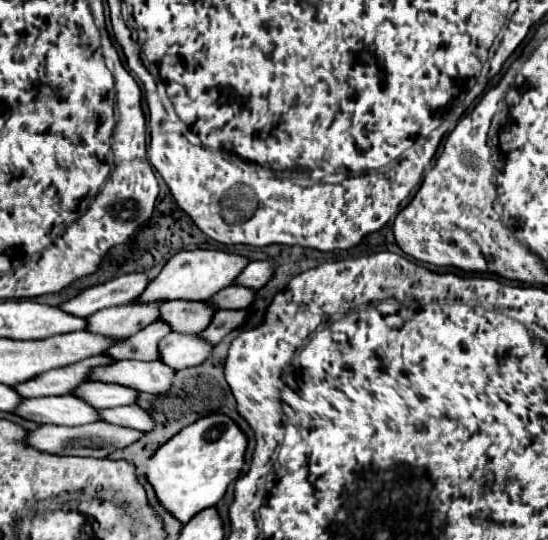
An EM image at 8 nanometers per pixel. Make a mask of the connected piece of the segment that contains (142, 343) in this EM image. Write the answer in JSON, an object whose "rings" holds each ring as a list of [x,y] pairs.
{"rings":[[[157,320],[155,324],[149,324],[129,340],[123,340],[121,344],[111,346],[105,354],[109,354],[115,360],[157,360],[159,358],[159,340],[163,336],[171,334],[171,326]]]}

